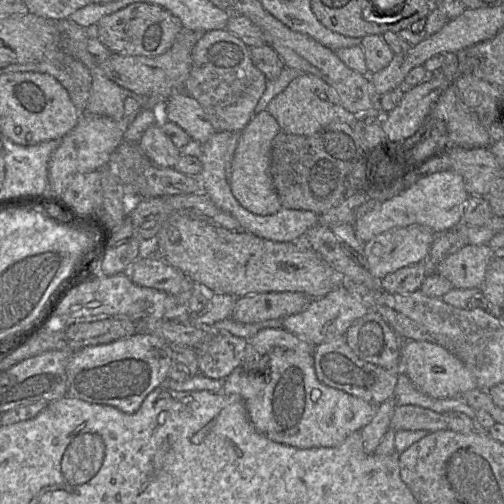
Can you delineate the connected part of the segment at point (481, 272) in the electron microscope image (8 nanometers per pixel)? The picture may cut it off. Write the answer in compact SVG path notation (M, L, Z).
M466 245L441 261L435 273L448 279L453 288L480 289L492 254L489 245Z

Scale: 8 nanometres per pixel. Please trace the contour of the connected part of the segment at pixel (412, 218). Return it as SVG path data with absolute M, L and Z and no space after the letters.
M451 169L435 172L419 178L399 194L380 202L360 216L353 224L354 231L356 237L364 243L392 228L412 224L422 225L441 234L463 223L463 210L469 196L459 174Z

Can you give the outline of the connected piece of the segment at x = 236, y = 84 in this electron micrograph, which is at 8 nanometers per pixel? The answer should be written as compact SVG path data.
M226 29L204 32L192 49L191 70L184 91L201 104L216 132L242 131L254 116L254 109L267 87L268 80L252 62L249 49L241 39Z

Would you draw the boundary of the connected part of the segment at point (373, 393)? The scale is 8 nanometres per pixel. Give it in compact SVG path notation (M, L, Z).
M345 334L316 346L313 356L316 376L323 384L361 398L375 406L393 397L400 371L387 370L360 359L347 344Z

